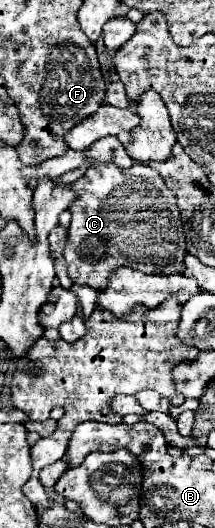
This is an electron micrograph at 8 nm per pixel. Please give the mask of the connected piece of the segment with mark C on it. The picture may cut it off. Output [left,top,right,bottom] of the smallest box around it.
[63,167,187,291]

